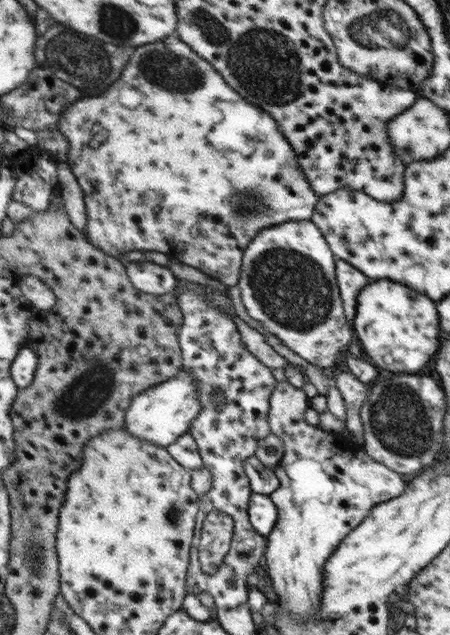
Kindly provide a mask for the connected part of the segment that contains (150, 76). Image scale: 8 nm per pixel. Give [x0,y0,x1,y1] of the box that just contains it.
[54,36,320,287]

